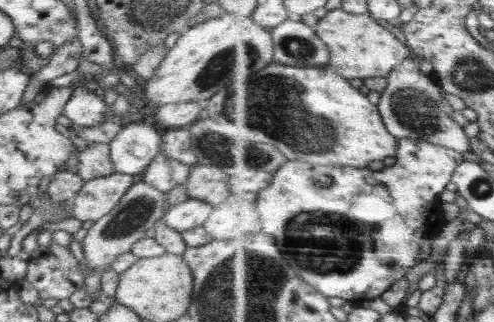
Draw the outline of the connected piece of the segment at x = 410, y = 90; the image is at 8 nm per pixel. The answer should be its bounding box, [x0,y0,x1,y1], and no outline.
[380,58,471,152]

